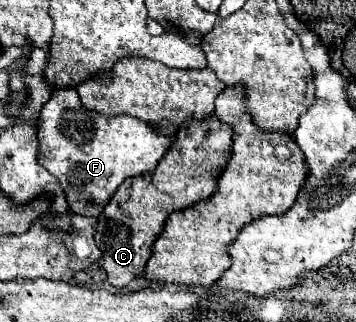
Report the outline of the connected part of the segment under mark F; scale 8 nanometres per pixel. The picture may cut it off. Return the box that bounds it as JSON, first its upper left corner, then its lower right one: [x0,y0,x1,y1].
[38,87,172,215]

